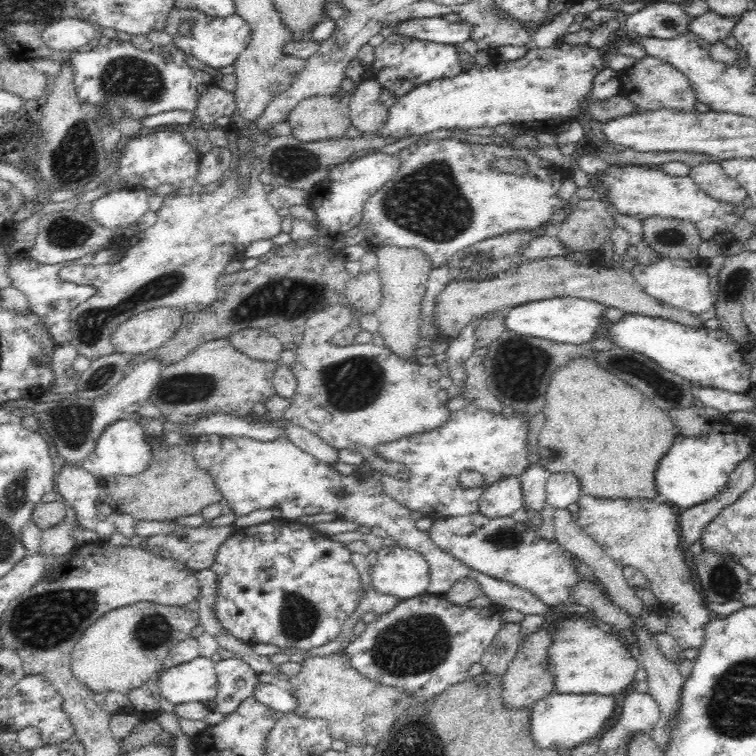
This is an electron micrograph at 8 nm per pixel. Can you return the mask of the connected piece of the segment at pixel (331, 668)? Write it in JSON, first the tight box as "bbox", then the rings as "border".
{"bbox":[286,649,415,746],"border":[[[340,649],[328,656],[308,656],[300,672],[286,686],[298,701],[294,713],[304,718],[323,718],[329,722],[332,738],[354,746],[376,746],[396,719],[415,704],[414,698],[391,686],[368,680],[350,663]]]}

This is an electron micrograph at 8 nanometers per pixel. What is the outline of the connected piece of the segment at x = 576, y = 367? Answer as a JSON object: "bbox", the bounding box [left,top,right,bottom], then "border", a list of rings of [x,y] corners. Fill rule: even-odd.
{"bbox":[534,356,679,500],"border":[[[593,356],[574,358],[554,374],[547,388],[546,406],[543,409],[546,422],[540,430],[534,451],[539,456],[538,463],[551,473],[563,471],[574,474],[580,480],[581,492],[596,498],[663,500],[656,489],[655,475],[660,460],[668,454],[679,436],[669,414],[652,405],[640,390],[628,386],[614,373],[604,370]]]}

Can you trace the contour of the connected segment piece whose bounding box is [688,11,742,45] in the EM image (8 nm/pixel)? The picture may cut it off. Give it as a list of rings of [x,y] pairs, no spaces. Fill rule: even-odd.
[[[712,11],[702,14],[702,16],[692,18],[688,28],[697,37],[702,38],[709,45],[723,41],[736,26],[736,22],[742,15],[724,17]]]

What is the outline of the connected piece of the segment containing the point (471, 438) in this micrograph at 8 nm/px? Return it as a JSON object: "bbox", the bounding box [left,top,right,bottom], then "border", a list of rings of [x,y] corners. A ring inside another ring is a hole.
{"bbox":[374,403,530,516],"border":[[[473,403],[467,405],[458,412],[454,412],[441,428],[436,428],[425,434],[416,434],[392,443],[380,444],[375,450],[374,458],[384,458],[394,463],[396,461],[404,464],[408,469],[410,478],[398,480],[389,474],[378,475],[384,492],[388,493],[396,502],[403,504],[411,511],[420,511],[422,514],[430,513],[430,516],[464,516],[478,512],[479,498],[489,485],[495,484],[498,480],[508,478],[508,476],[518,475],[530,465],[528,461],[528,435],[530,432],[530,422],[521,416],[514,414],[509,418],[502,414],[493,414],[488,410],[482,410]],[[476,471],[484,475],[484,484],[478,488],[461,488],[458,483],[462,472]]]}

